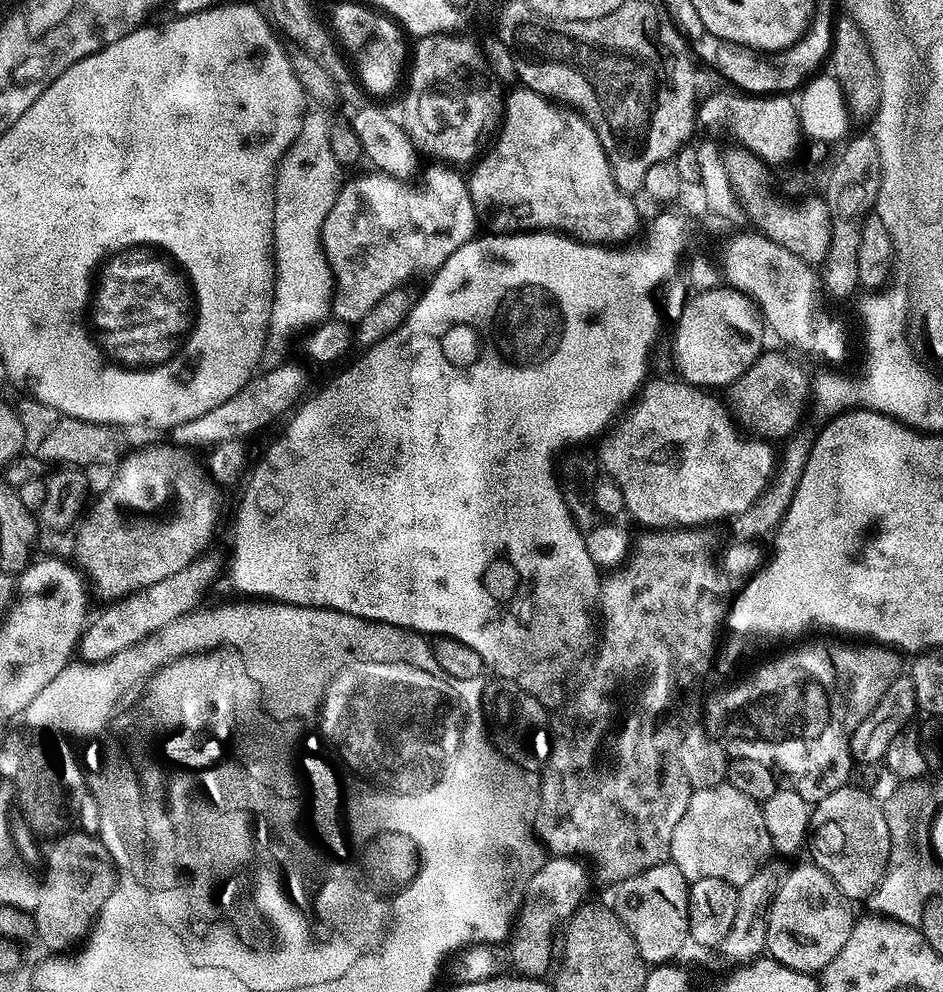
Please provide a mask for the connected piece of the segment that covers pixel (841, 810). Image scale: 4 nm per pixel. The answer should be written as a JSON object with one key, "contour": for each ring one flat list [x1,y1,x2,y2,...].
{"contour":[[845,786,838,790,834,790,834,794,822,798,811,809,806,848,808,852,809,850,812,851,812,856,810,856,811,863,818,865,826,874,830,874,834,886,838,886,838,890,842,890,842,894,848,901,857,902,856,900,860,900,860,902,864,902,872,895,873,890,880,885,882,878,884,877,884,871,888,865,888,859,890,858,890,830,886,826,886,818,884,817,884,808,882,807,881,801,878,800,871,791,863,792,860,788,852,787,853,786]]}

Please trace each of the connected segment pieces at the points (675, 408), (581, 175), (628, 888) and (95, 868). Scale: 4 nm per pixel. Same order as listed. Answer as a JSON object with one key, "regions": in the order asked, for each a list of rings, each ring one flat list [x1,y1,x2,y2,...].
{"regions":[[[652,378,647,381,638,401,635,403,634,409,636,408,636,410,620,426,617,425,616,431,618,430,618,432,605,444,604,449,600,452,600,460,604,463,605,470,608,471,605,473,615,482,618,490,622,490,625,513,629,517,632,515,638,523,645,524,648,527,645,529,696,530,701,527,699,524,716,524,719,520,731,521,738,514,750,510,750,506,754,506,754,502,758,502,760,496,772,484,778,472,778,454,776,458,776,452,772,449,775,447,769,441,763,438,753,438,751,435,745,434,741,425,734,419,729,405,725,401,724,405,716,397,719,395,702,388,695,388,692,384,685,384,679,378,671,379,655,380,655,378]],[[523,86,512,90,509,96,503,97,502,119,498,124,500,133,492,149,488,153,485,151,471,165,472,173,466,176,470,198,477,213,488,219,492,227,489,229,496,234,547,230,583,240,585,244,605,246,620,246,627,241,624,240,627,236,635,237,636,204,632,201,635,199,613,182,612,171,604,159,602,142,596,140,596,131,587,120,579,112,534,90]],[[665,862,642,870,642,874,627,876,616,888,616,917,630,930,638,954,649,966,667,964,677,959,676,955,689,943,688,935,688,886,690,881,678,870,678,866]],[[69,831,61,835,59,840,46,854,46,878,42,880,41,898,39,906,34,911,36,935,39,943,48,948,47,951,60,954,64,949,74,945,78,940,83,941,93,929,94,923,101,915,101,911,118,886,118,867,112,854,101,842,97,835,84,832]]]}

